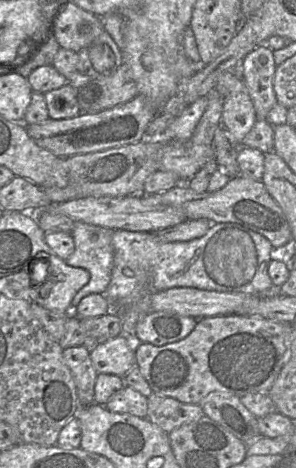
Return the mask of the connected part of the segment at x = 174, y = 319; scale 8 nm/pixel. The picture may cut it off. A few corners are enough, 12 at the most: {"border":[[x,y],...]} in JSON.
{"border":[[167,311],[143,316],[137,342],[163,346],[185,338],[198,319]]}

